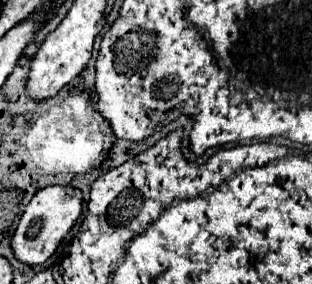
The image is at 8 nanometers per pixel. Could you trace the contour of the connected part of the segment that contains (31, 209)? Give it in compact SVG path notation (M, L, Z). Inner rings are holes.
M48 186L44 190L38 190L30 204L26 206L18 228L12 236L12 252L14 258L28 266L44 264L58 248L62 238L70 232L78 216L82 214L82 198L66 198L66 186Z

